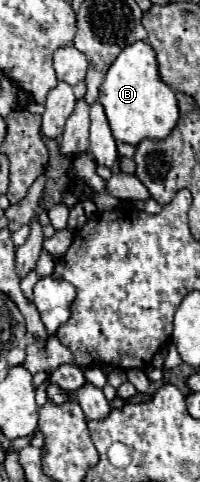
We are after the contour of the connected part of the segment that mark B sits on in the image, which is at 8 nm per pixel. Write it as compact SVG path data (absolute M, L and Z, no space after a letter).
M146 41L128 45L110 65L100 87L100 99L114 137L122 143L138 145L142 139L166 139L178 123L178 99L160 79L156 51Z

